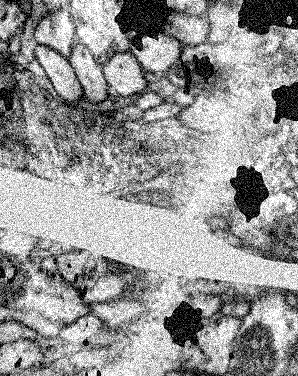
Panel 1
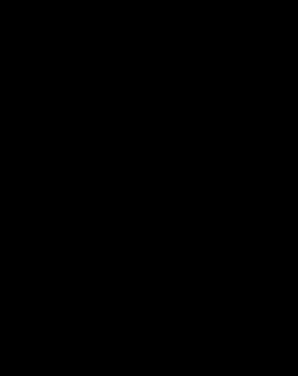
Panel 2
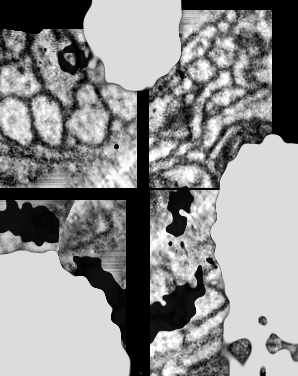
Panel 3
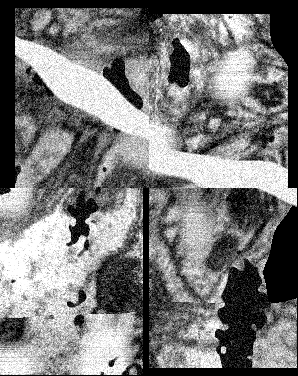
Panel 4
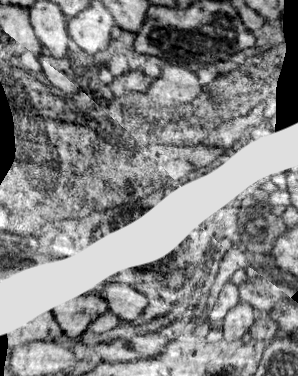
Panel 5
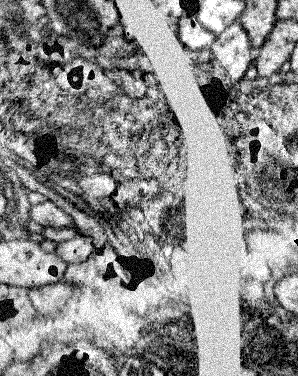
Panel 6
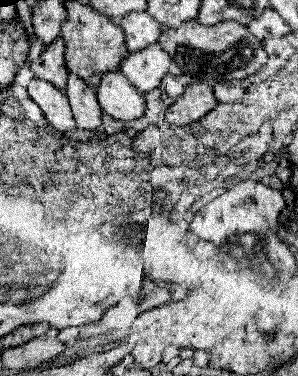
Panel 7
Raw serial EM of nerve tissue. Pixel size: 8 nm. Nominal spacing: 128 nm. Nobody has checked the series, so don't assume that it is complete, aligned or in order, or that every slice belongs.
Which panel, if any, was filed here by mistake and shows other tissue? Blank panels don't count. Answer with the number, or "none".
4

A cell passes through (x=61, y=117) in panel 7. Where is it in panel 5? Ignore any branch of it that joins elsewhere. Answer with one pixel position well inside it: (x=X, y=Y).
(x=15, y=22)

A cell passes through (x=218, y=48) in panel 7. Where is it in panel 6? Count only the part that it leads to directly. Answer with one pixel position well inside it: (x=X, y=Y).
(x=85, y=14)

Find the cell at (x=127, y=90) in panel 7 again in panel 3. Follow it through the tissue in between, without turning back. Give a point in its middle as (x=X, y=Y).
(x=90, y=122)

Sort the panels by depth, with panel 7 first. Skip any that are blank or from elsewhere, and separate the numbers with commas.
7, 1, 5, 3, 6

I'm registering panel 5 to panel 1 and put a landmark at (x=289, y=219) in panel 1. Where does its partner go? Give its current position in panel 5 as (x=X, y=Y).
(x=269, y=219)

